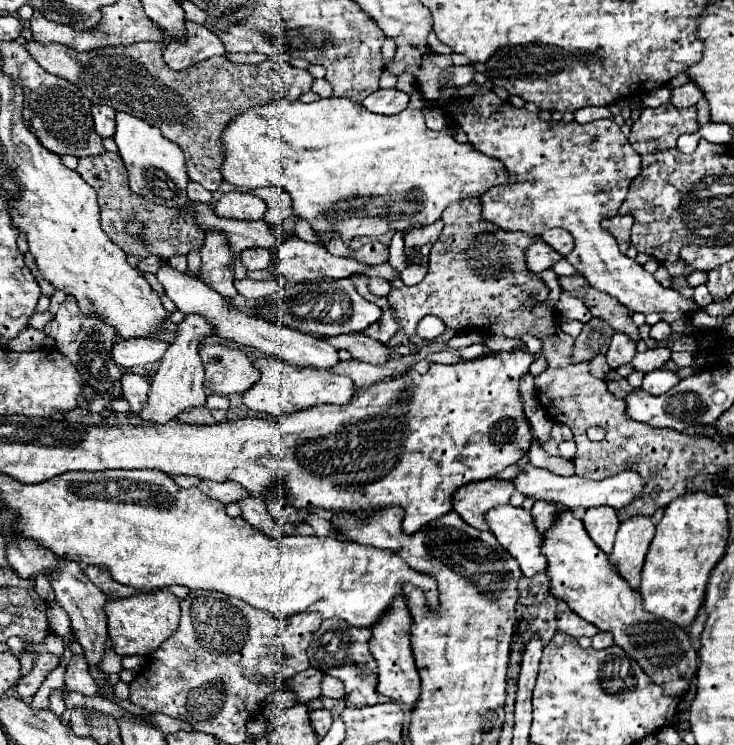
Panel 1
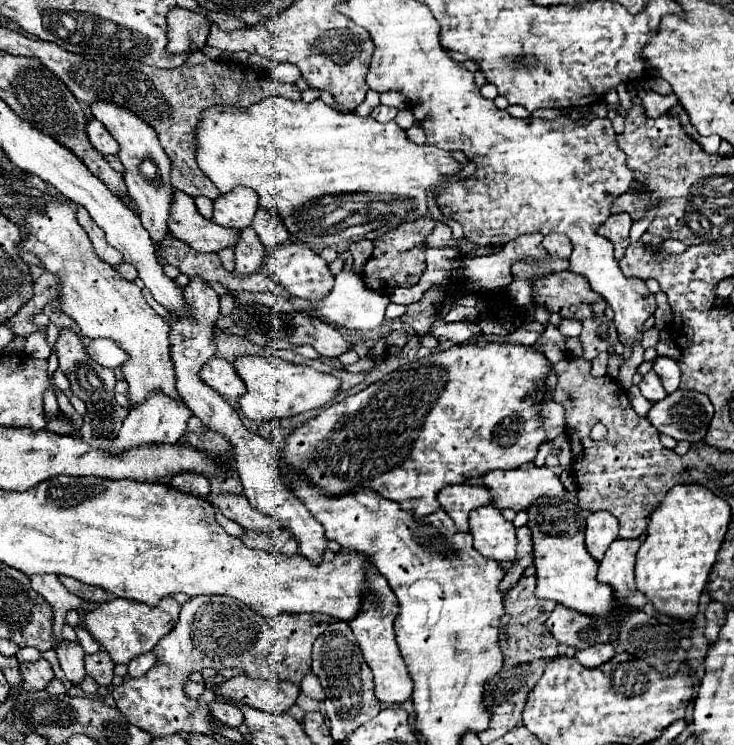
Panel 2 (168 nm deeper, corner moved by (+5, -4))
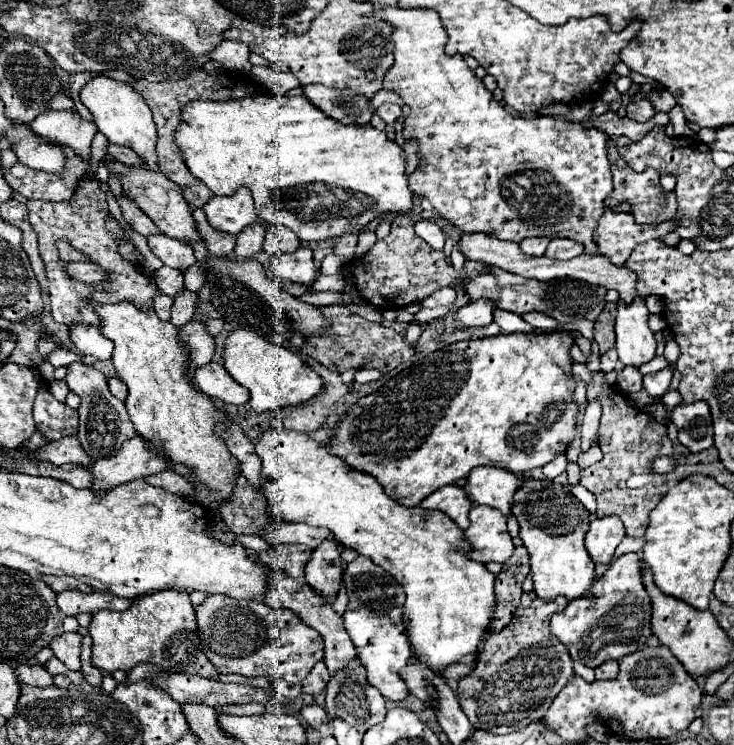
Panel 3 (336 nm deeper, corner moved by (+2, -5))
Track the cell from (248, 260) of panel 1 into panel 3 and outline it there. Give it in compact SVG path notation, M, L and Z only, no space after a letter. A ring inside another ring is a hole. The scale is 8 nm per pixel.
M251 223L237 235L237 245L235 245L235 255L239 259L251 259L255 253L261 251L265 239L265 225L261 223Z

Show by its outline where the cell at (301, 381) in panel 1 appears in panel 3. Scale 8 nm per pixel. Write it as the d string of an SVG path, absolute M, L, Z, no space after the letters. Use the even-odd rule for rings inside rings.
M249 329L229 333L223 351L223 367L243 387L249 389L249 405L257 411L273 411L289 405L301 405L323 389L323 379L287 347L279 347Z

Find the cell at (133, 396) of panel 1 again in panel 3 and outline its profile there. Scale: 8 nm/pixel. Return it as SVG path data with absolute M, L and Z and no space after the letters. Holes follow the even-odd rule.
M117 377L109 379L109 391L111 391L117 399L121 399L121 401L125 401L125 397L127 397L127 387L125 387L125 383L121 383L121 379L117 379Z

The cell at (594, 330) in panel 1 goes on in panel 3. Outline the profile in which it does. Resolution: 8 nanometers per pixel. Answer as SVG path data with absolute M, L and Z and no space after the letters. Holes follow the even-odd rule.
M607 303L603 313L597 317L595 323L595 343L599 345L599 353L615 347L615 315L617 315L617 303Z

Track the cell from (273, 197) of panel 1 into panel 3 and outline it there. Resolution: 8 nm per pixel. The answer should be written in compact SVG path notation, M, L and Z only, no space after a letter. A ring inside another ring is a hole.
M267 227L267 235L263 241L263 253L267 255L283 255L283 253L293 253L299 247L299 239L297 235L293 235L293 231L285 229L285 227Z

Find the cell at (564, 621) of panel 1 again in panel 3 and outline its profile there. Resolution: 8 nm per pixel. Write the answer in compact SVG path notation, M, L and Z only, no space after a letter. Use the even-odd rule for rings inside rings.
M637 553L615 559L609 571L599 577L597 587L591 587L581 599L573 599L565 611L551 617L553 635L567 645L573 661L595 669L609 659L623 659L639 651L649 641L651 633L651 601L641 581L641 559Z

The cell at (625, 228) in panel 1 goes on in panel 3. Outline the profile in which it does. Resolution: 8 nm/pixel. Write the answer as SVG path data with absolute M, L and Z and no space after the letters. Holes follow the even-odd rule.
M605 209L593 235L597 253L605 255L613 265L623 265L637 245L659 237L663 237L661 225L637 225L631 213L617 213L611 209Z

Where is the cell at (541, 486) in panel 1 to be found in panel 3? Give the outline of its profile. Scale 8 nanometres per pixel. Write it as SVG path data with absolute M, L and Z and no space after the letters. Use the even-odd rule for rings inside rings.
M477 467L469 473L463 489L475 505L487 505L511 515L511 499L523 477L499 467Z

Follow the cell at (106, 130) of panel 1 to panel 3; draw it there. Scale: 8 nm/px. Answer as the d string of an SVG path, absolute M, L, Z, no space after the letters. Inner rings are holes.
M109 145L109 147L107 147L107 153L109 153L111 157L115 157L117 161L125 163L125 165L135 165L135 167L141 167L141 165L143 165L141 157L139 157L139 155L137 155L133 149L129 149L129 147L121 147L121 145Z

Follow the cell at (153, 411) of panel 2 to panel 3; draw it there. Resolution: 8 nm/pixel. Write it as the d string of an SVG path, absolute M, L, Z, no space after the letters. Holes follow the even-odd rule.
M135 435L133 439L123 443L121 451L115 457L99 459L93 463L91 491L97 497L101 497L123 483L155 475L165 467L167 467L165 457L163 455L157 457L155 453L147 451L147 443L143 443L139 435Z

